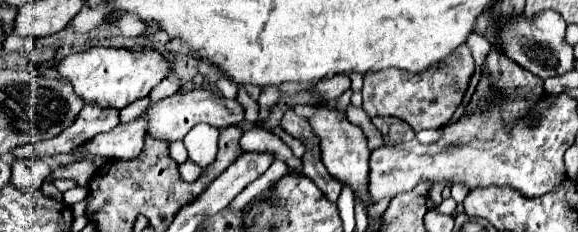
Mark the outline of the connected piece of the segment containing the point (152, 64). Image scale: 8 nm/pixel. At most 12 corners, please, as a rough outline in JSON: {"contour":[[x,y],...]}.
{"contour":[[90,48],[58,76],[84,102],[124,108],[172,72],[154,48]]}

